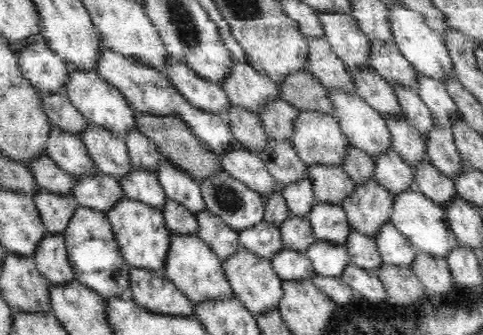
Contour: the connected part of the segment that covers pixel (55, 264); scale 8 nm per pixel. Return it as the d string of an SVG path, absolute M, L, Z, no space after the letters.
M63 232L49 233L37 245L34 261L37 270L54 284L65 284L75 280L75 271L67 256L67 247Z

